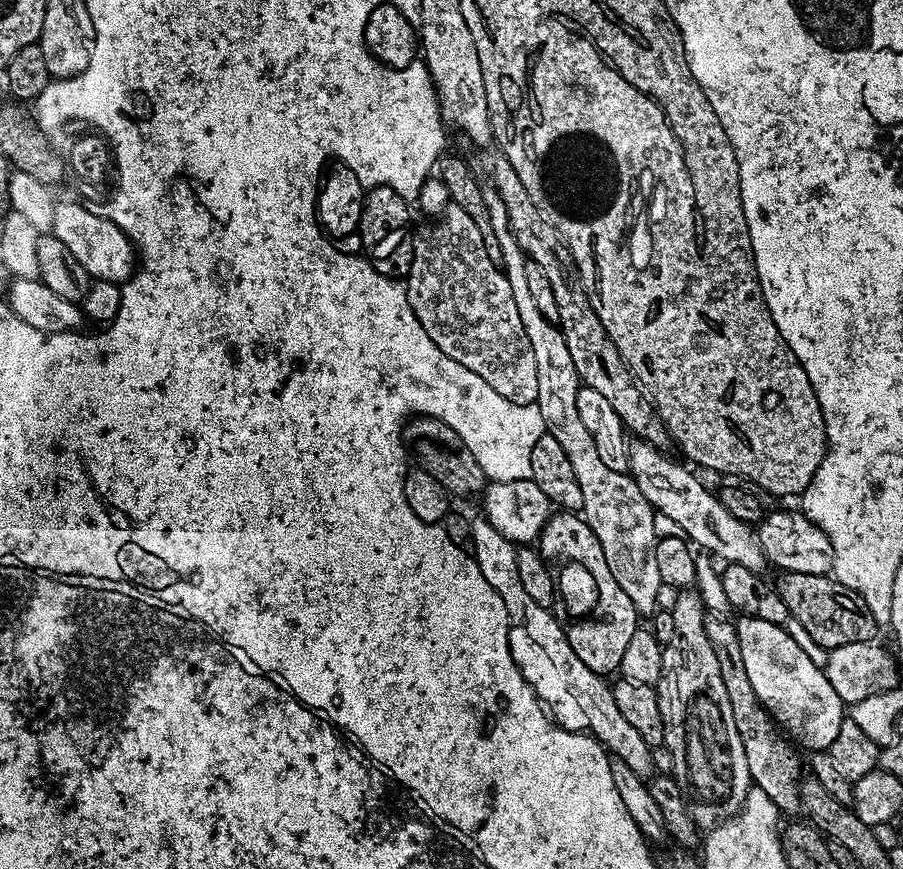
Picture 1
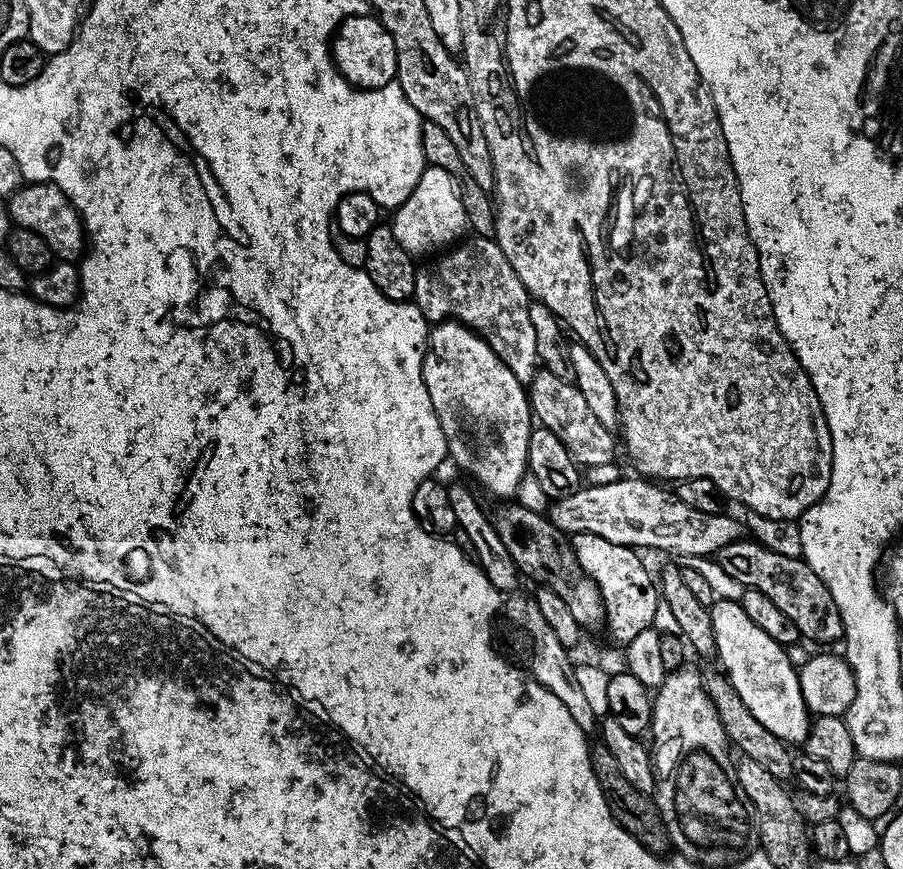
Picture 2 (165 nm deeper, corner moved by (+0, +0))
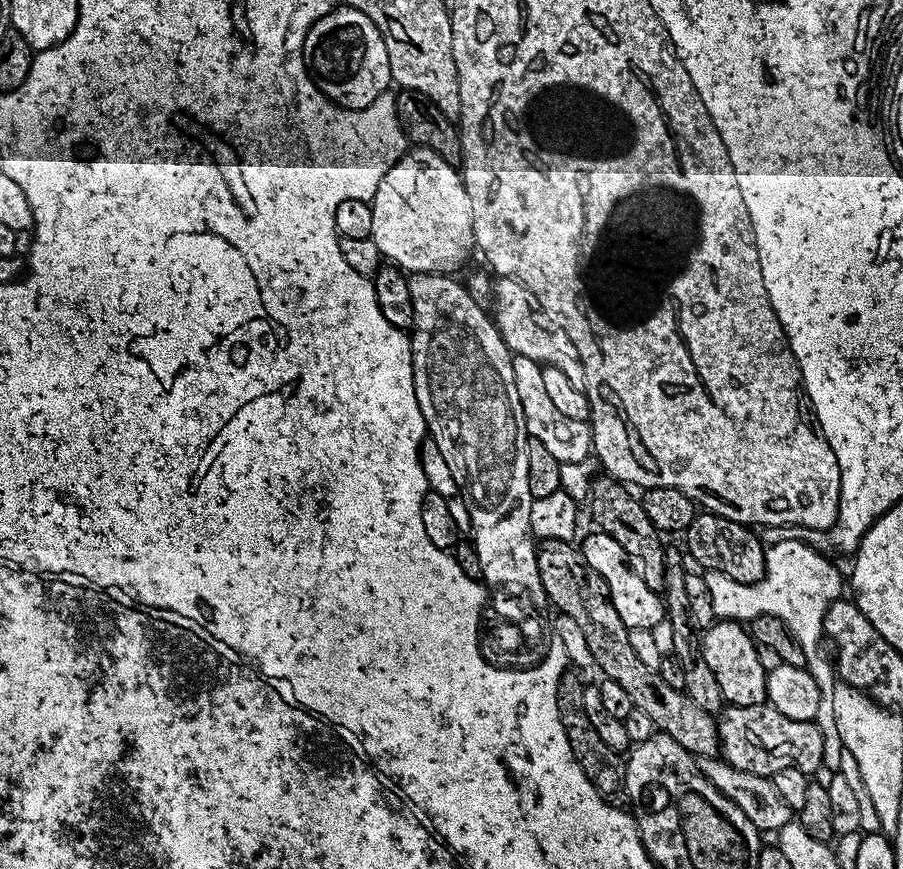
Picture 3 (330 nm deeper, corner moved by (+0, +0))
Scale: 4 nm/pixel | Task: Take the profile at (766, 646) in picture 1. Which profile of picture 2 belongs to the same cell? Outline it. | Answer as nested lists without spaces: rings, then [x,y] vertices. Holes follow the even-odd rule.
[[[717,599],[711,605],[711,610],[717,659],[721,660],[725,676],[738,691],[738,696],[742,698],[742,702],[746,703],[746,708],[750,710],[758,722],[761,722],[762,726],[765,726],[766,730],[769,730],[779,740],[790,746],[803,745],[808,739],[812,716],[802,696],[799,669],[790,662],[785,647],[775,642],[774,638],[770,638],[768,634],[763,633],[747,617],[739,601]]]

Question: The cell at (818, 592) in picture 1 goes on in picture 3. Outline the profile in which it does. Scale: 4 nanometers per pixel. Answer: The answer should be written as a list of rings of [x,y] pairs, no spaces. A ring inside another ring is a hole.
[[[701,511],[690,522],[687,532],[683,533],[682,540],[688,543],[688,552],[701,564],[701,569],[710,572],[724,572],[734,582],[753,584],[764,576],[764,553],[766,544],[755,536],[753,529],[746,524],[739,524],[716,516],[713,512]]]

